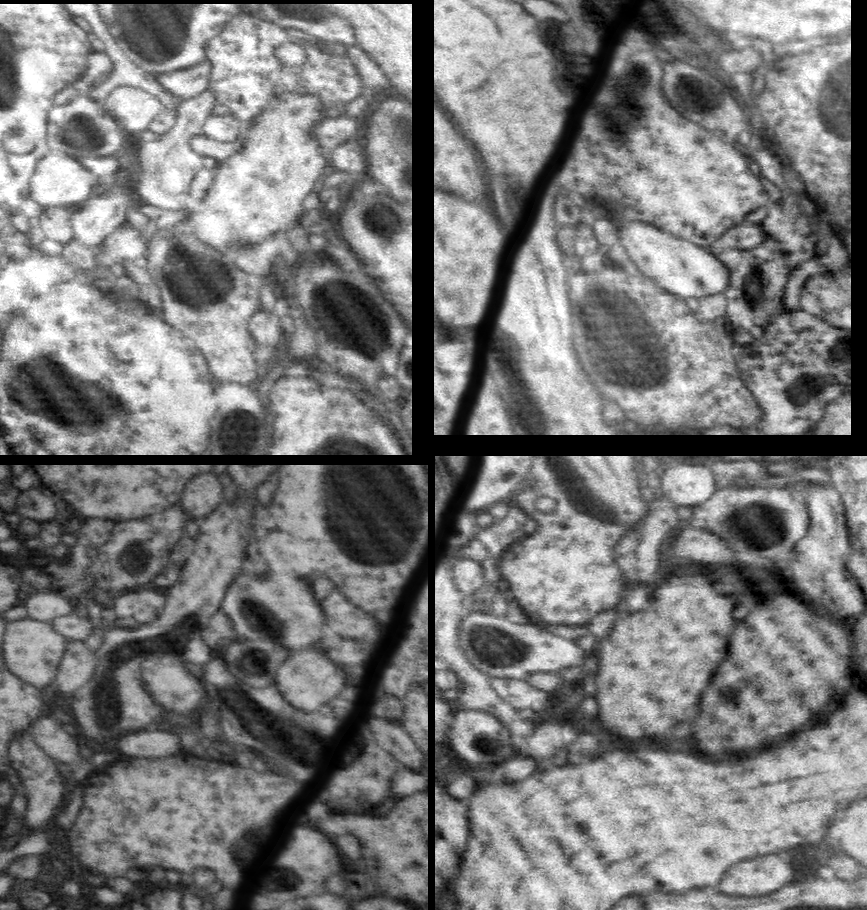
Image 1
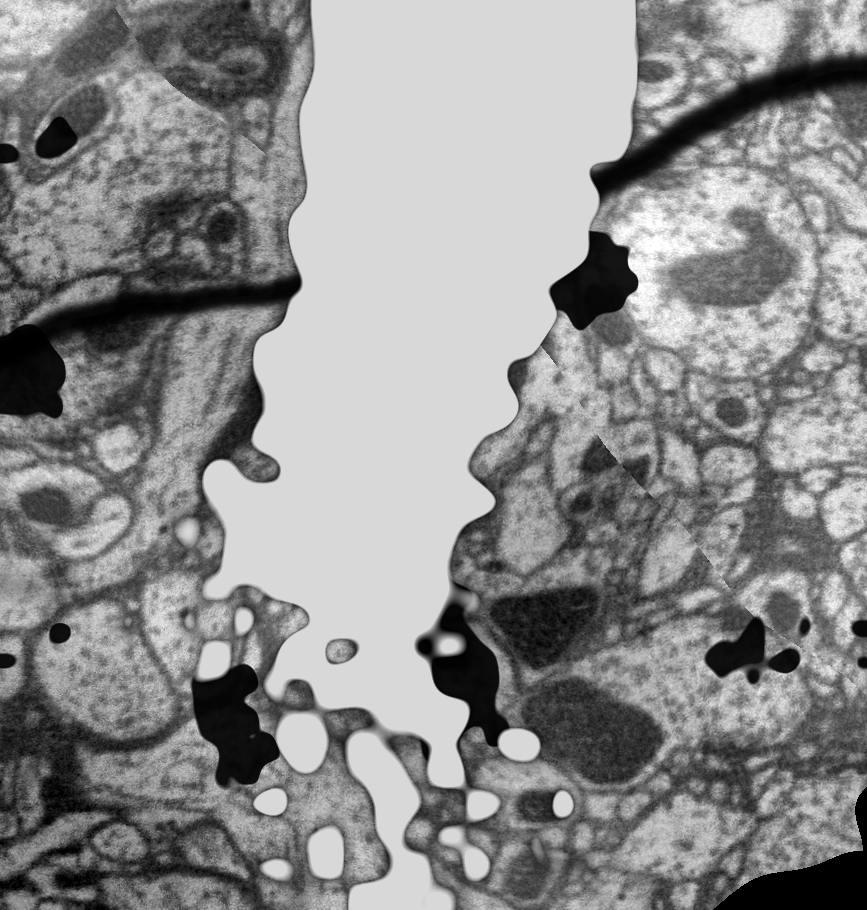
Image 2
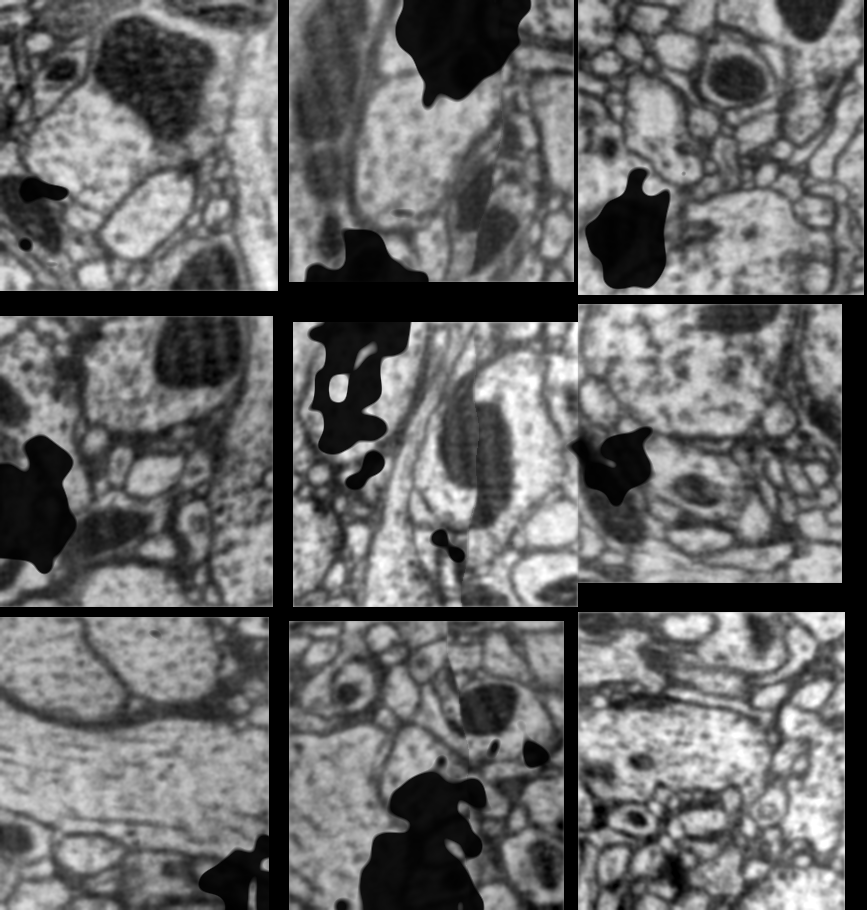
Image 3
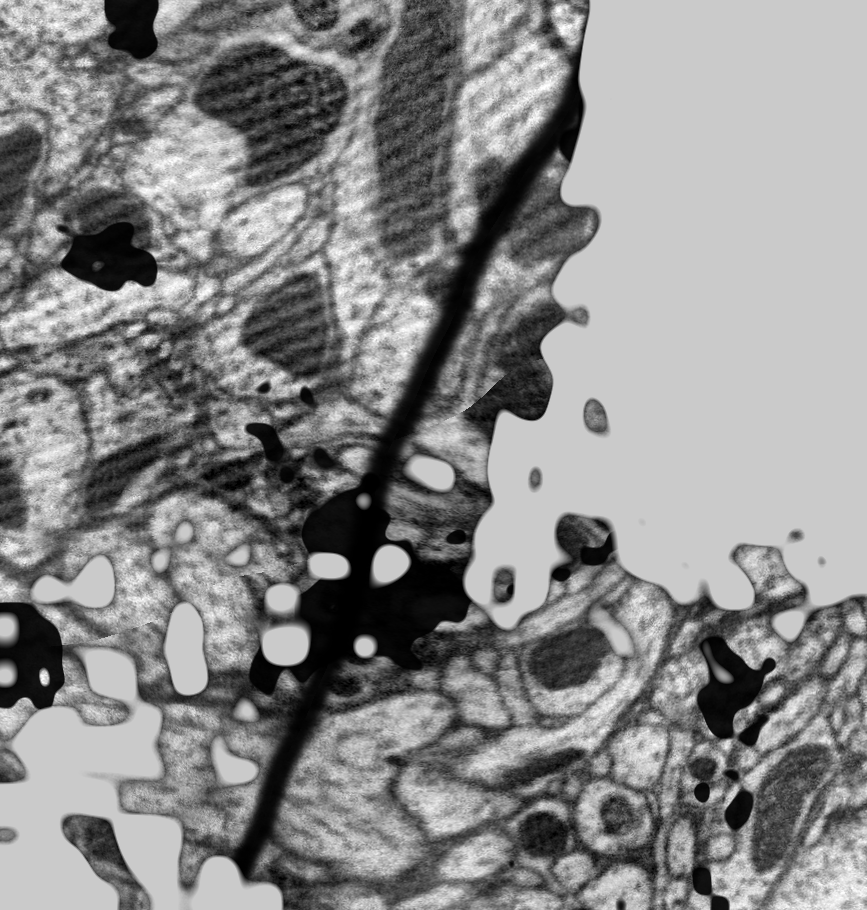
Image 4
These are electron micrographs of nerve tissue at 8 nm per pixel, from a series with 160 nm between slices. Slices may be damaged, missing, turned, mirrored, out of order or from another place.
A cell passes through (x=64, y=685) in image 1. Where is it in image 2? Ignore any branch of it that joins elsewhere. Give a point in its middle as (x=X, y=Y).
(x=795, y=501)

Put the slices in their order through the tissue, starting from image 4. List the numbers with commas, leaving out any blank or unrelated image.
4, 3, 1, 2

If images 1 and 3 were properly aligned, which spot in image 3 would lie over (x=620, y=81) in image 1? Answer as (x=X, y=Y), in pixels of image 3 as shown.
(x=144, y=48)

